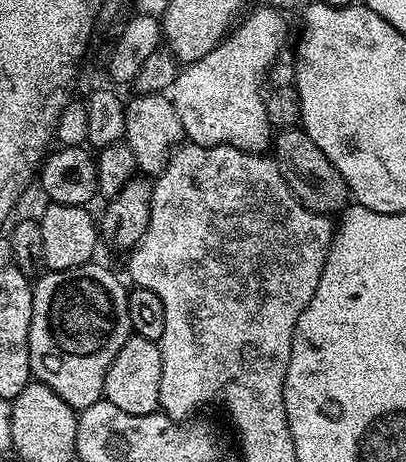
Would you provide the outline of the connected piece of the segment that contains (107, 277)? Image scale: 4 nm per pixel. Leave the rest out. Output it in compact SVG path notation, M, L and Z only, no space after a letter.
M97 264L80 265L74 269L64 269L63 271L45 271L33 285L33 310L31 311L31 331L29 332L29 371L36 380L41 381L47 387L51 387L51 391L55 391L55 395L59 395L59 399L63 399L63 403L67 403L74 411L92 409L104 398L107 371L111 367L115 355L119 355L119 347L123 347L123 343L127 343L127 339L133 331L131 318L127 315L129 295L126 282L124 280L121 282L107 266Z

